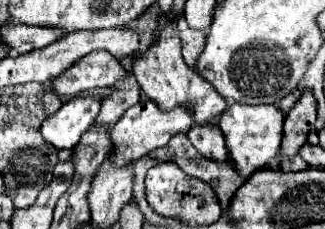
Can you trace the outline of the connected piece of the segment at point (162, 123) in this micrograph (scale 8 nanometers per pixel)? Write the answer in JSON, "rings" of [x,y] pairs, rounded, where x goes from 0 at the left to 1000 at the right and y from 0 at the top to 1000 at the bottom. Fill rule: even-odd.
{"rings":[[[443,406],[431,415],[431,450],[412,459],[406,476],[394,476],[369,528],[345,555],[345,616],[351,616],[351,659],[345,659],[345,712],[357,729],[382,729],[382,721],[400,721],[412,703],[425,703],[431,686],[443,686],[449,668],[462,668],[468,651],[486,651],[486,642],[505,642],[523,598],[535,581],[554,581],[554,572],[572,572],[597,546],[597,520],[591,520],[591,485],[548,459],[535,467],[529,485],[498,485],[474,441],[462,441]]]}

